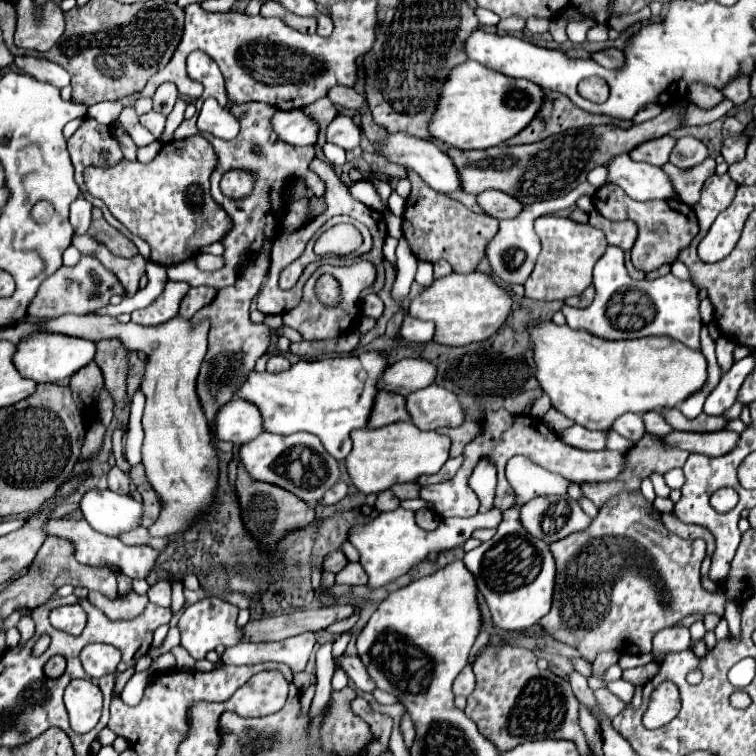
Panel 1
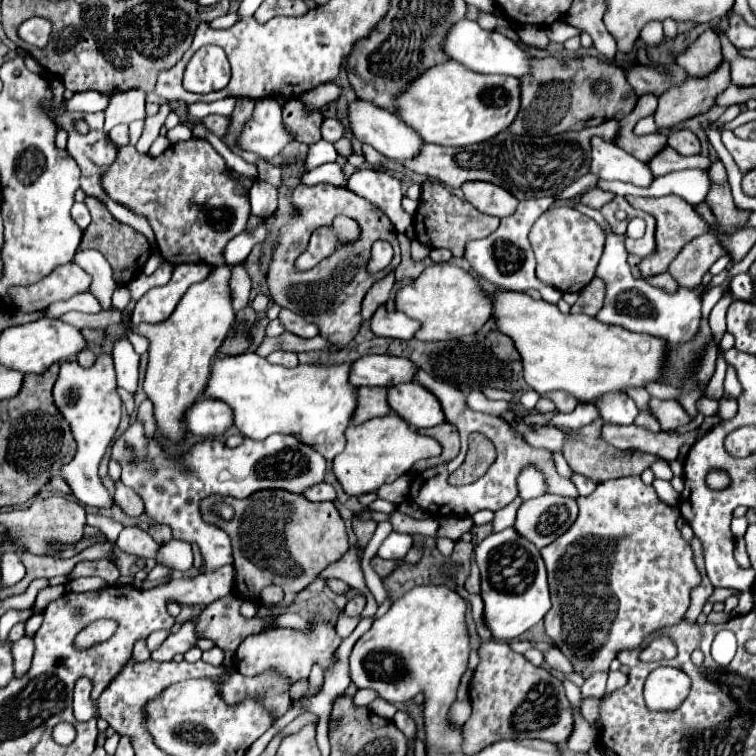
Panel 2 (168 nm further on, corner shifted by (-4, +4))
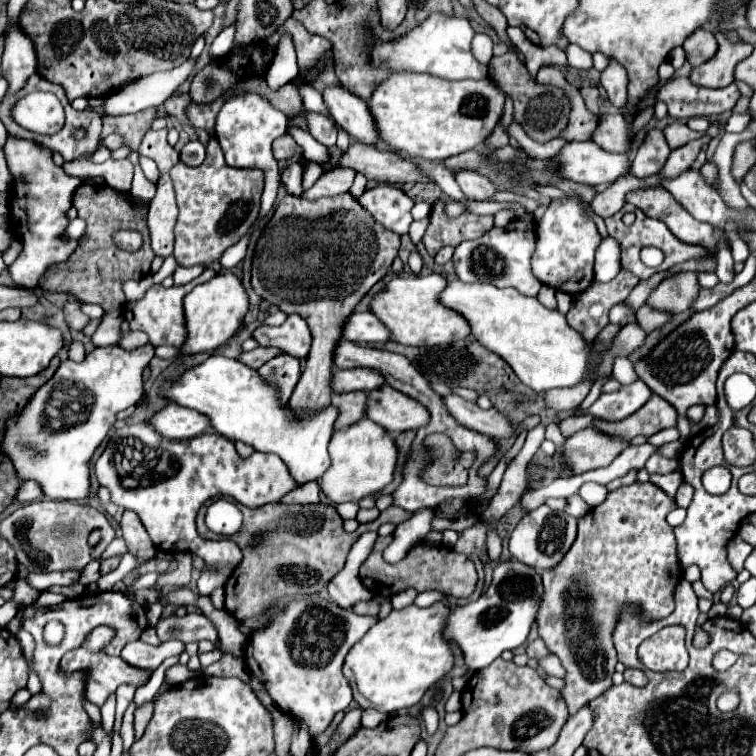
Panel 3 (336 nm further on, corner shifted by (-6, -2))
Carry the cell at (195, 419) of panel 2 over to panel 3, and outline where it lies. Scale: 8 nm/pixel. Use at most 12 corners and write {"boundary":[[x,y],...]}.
{"boundary":[[168,403],[150,423],[168,439],[210,431],[206,415]]}

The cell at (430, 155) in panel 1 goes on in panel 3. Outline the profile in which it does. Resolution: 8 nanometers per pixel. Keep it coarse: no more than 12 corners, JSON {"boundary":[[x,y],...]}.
{"boundary":[[344,87],[322,97],[332,117],[364,145],[380,143],[366,101]]}

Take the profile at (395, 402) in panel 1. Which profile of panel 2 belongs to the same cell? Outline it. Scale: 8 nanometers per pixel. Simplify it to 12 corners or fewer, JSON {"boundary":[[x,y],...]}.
{"boundary":[[356,389],[354,423],[390,413],[386,389]]}

